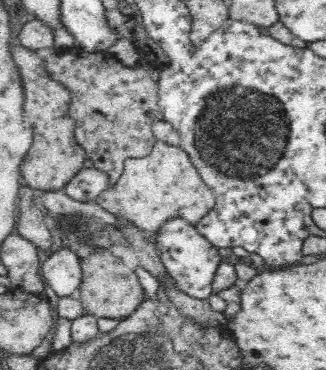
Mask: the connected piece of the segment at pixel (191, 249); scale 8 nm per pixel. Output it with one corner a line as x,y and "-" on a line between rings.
173,219
165,226
162,234
157,234
158,246
164,270
178,282
180,290
194,299
207,300
213,294
211,285
215,268
219,266
221,257
217,248
207,242
203,235
196,231
196,227
190,227
181,219

